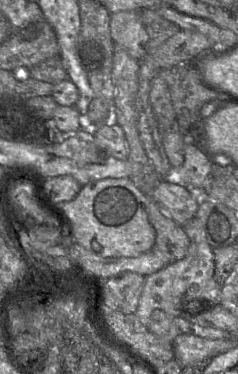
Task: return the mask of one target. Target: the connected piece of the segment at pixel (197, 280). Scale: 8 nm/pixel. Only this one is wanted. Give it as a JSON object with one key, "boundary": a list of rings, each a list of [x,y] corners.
{"boundary":[[[193,217],[182,227],[190,240],[186,256],[145,277],[135,312],[141,323],[151,333],[168,339],[171,343],[181,334],[175,319],[181,316],[182,304],[193,300],[204,300],[211,305],[219,305],[221,301],[221,285],[214,279],[213,248],[207,243],[199,220]]]}

